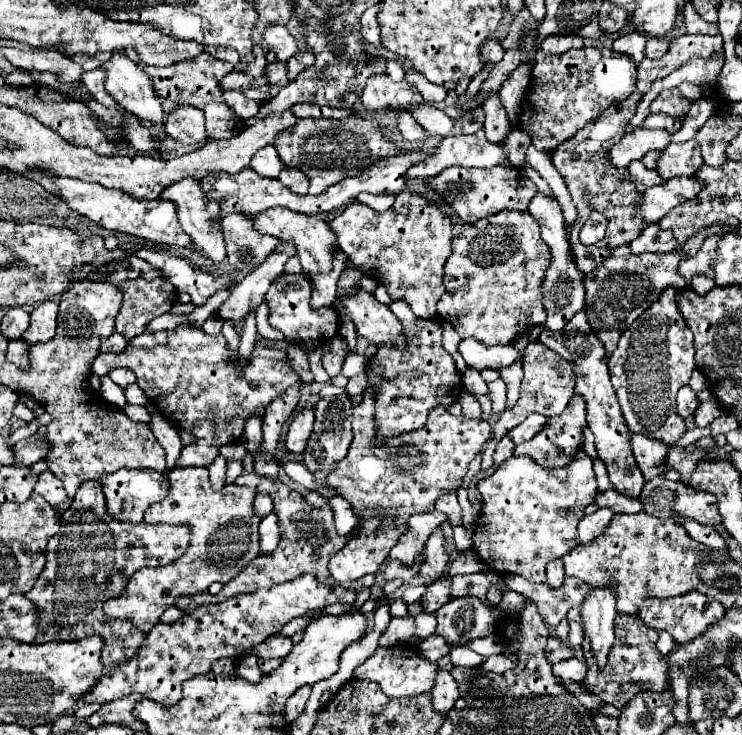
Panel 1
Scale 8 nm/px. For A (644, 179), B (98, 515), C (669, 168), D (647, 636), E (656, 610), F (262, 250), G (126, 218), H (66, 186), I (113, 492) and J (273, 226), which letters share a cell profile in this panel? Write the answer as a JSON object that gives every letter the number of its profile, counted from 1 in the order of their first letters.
{"A":1,"B":2,"C":3,"D":4,"E":5,"F":6,"G":7,"H":7,"I":8,"J":9}

